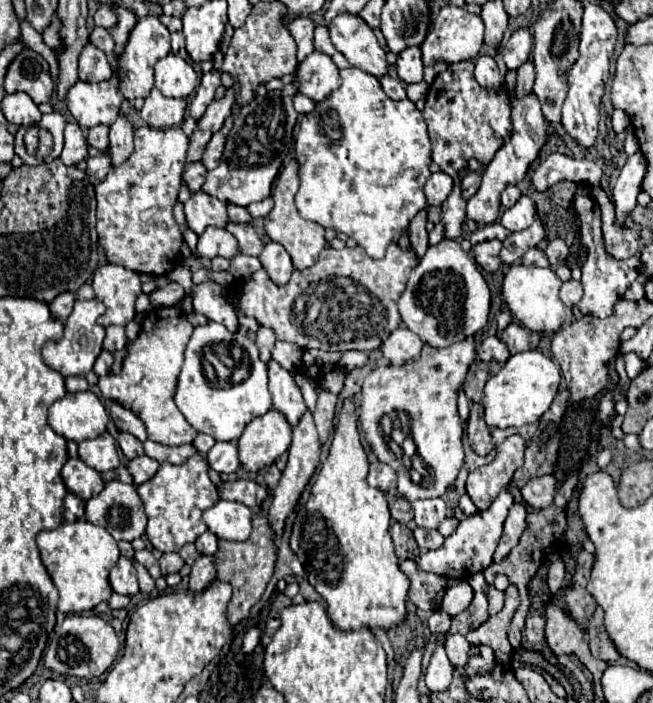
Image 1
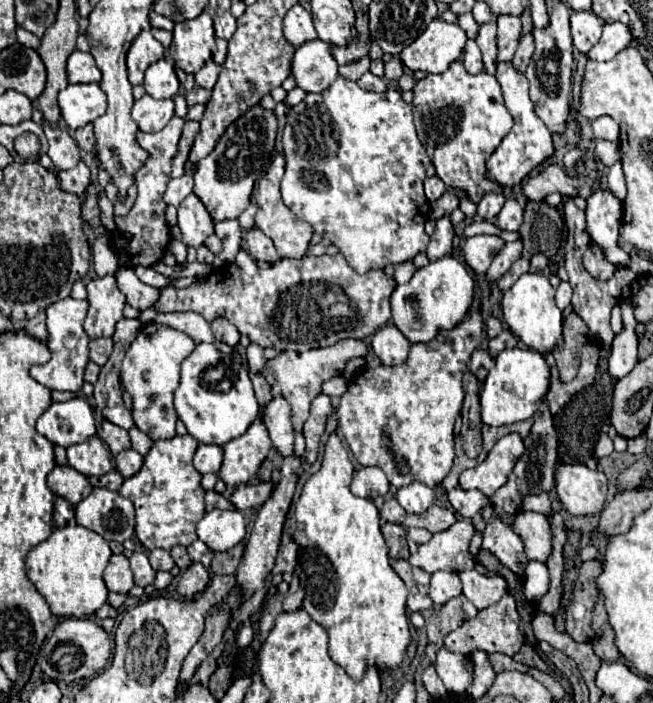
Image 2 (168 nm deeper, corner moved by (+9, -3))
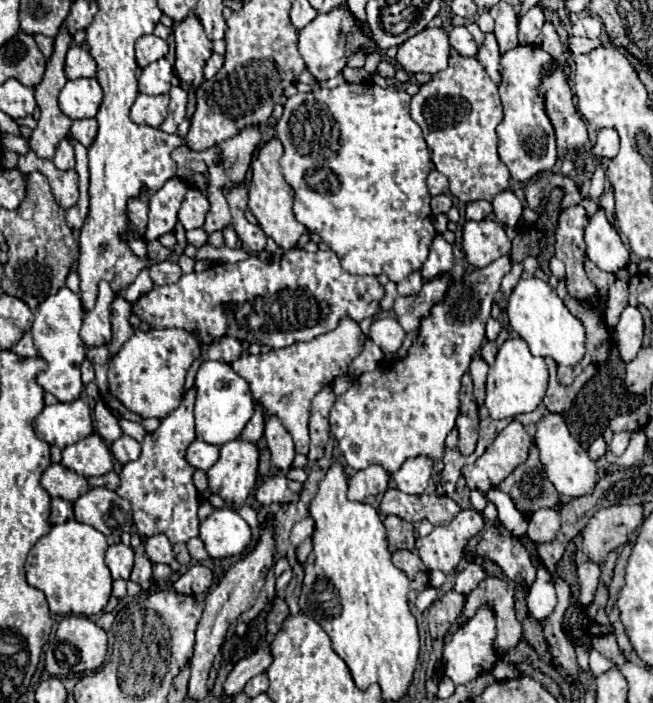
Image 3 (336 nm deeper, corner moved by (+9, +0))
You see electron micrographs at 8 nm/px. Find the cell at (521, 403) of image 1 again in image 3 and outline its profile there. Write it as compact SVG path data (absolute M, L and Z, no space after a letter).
M508 338L491 366L486 382L486 408L494 420L510 418L524 412L532 412L544 398L548 386L548 368L544 358L534 358L528 350L528 344L522 338Z

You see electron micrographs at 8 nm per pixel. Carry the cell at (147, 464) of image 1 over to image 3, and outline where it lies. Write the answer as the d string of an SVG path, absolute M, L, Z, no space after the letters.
M120 436L112 446L110 446L114 458L120 462L120 464L126 464L126 462L132 462L140 456L140 444L130 438L130 436Z

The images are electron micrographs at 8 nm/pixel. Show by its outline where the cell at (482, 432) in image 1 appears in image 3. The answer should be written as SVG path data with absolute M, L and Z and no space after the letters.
M466 374L460 390L460 416L456 418L458 450L462 456L470 456L478 440L478 406L472 400L472 380Z

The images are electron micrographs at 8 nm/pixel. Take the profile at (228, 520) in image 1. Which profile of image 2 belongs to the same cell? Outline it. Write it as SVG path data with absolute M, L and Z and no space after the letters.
M212 509L198 521L196 531L212 551L226 551L244 539L246 523L236 509Z

